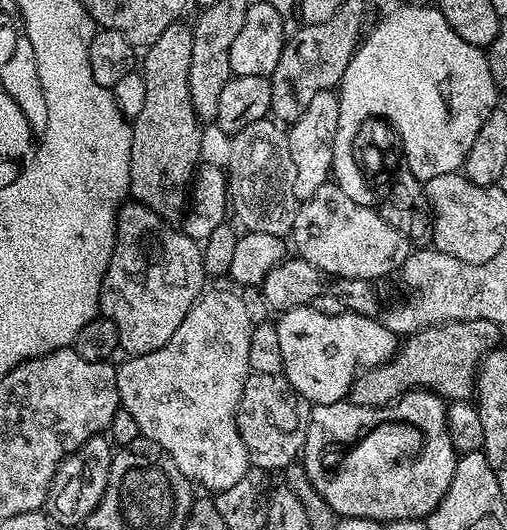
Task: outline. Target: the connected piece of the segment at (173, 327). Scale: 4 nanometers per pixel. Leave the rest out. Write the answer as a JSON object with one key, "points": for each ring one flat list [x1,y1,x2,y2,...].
{"points":[[133,222,118,229,115,238,115,249,111,255,111,261,107,267,107,273,103,279,103,289,99,295,102,315,108,316,117,326,119,335,119,347,128,357,144,356,153,350,161,350,173,334,177,334,177,326,185,322,185,314,189,314,191,308,189,302,196,302,198,297,205,291,205,273,203,264,189,262,189,284,187,290,183,288,183,294,179,296,169,296,169,294,159,294,161,292,161,282,167,276,167,264,163,268,145,268,143,264,139,266,137,256,133,258,133,244,131,244,131,232]]}

